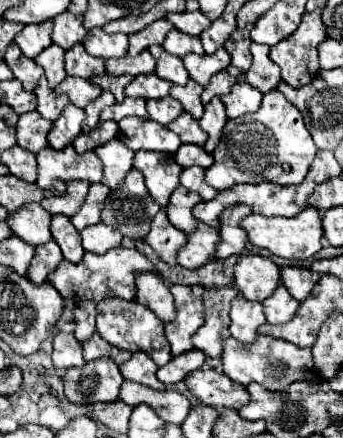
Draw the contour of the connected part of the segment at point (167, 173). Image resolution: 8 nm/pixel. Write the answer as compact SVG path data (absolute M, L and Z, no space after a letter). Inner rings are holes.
M135 153L135 169L145 177L145 185L157 205L163 209L169 205L173 189L179 185L181 167L173 161L169 153Z

